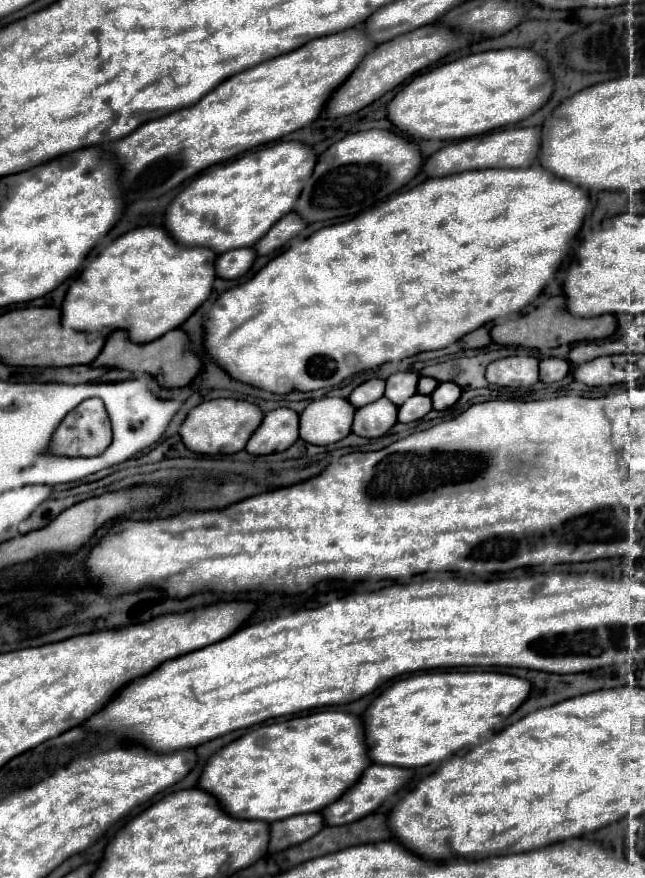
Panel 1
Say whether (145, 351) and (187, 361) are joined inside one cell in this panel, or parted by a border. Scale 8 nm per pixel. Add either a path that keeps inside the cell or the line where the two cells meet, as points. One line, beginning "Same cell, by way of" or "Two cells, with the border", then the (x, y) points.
Same cell, by way of (166, 356)

